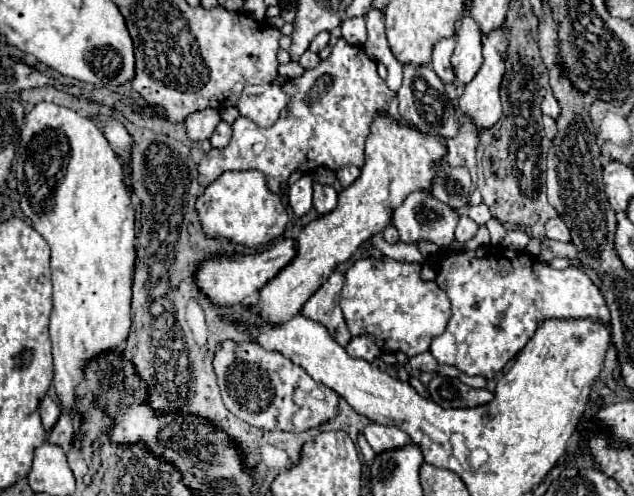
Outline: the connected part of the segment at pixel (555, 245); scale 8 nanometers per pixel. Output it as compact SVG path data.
M545 239L543 251L539 253L539 259L543 259L545 263L549 263L553 257L569 257L573 265L579 265L579 263L577 263L577 251L575 251L575 245Z

